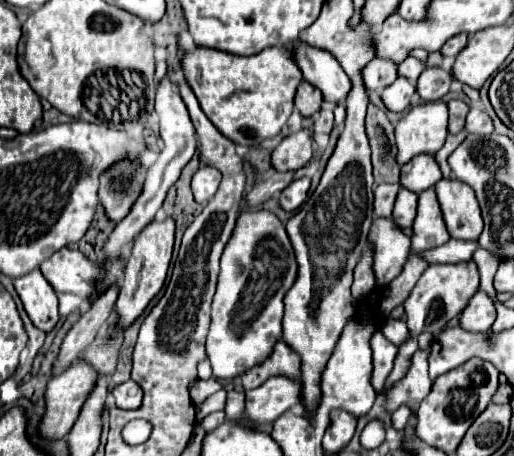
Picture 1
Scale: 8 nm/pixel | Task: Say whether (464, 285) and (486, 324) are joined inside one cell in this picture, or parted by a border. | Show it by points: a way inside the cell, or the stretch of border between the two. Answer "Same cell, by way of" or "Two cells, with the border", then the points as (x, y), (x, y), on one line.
Two cells, with the border (459, 316), (464, 311), (464, 308), (468, 305), (468, 302), (472, 299), (472, 296), (479, 289)

